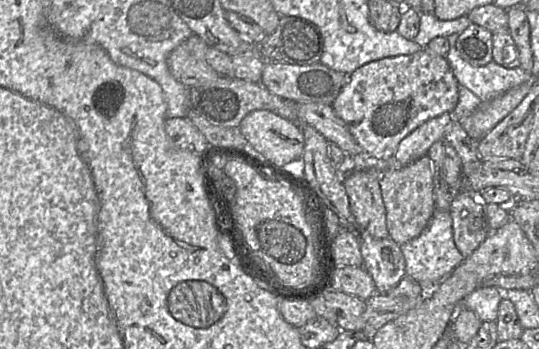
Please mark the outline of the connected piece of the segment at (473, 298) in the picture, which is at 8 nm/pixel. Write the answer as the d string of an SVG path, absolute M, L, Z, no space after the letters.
M478 286L460 302L463 308L472 310L481 321L496 321L502 290L494 286Z

